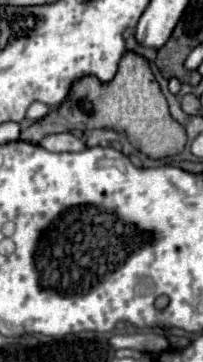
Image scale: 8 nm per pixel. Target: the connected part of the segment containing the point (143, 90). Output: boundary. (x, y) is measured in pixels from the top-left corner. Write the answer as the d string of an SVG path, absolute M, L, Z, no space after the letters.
M134 52L124 54L112 82L102 84L98 78L92 76L76 82L68 92L66 100L60 104L58 112L50 112L34 126L24 130L20 134L20 140L38 144L48 134L70 132L70 130L94 130L94 128L110 128L110 130L126 132L132 146L152 160L176 156L186 146L186 132L170 116L168 102L160 86L156 84L148 62Z

